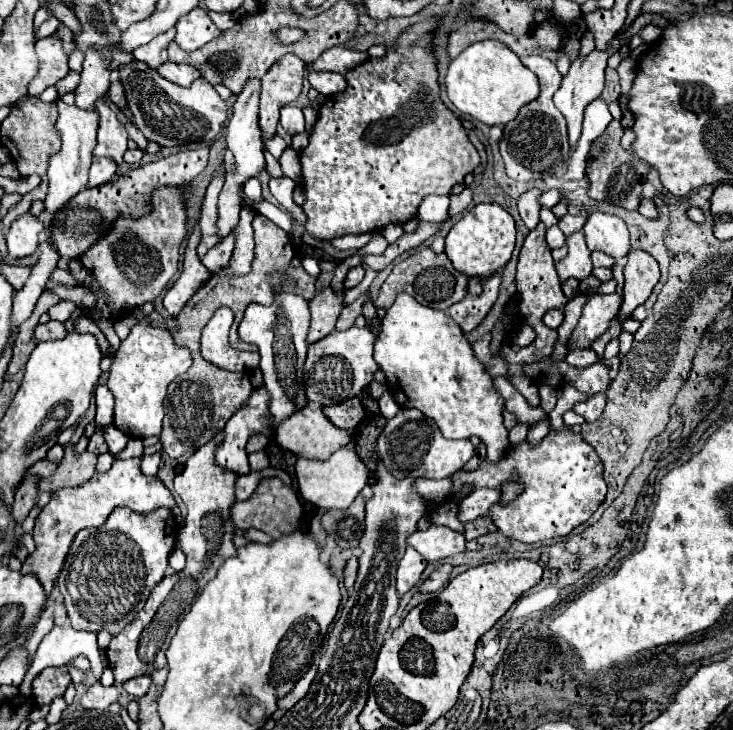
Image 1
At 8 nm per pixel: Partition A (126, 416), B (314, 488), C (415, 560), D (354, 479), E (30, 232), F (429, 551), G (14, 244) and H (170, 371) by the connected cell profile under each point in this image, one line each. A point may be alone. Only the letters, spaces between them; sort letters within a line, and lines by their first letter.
A H
B D
C
E G
F

